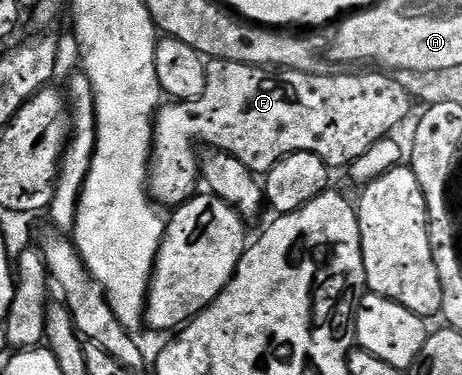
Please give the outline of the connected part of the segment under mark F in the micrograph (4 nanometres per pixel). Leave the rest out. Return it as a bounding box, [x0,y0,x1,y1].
[148,58,414,208]

